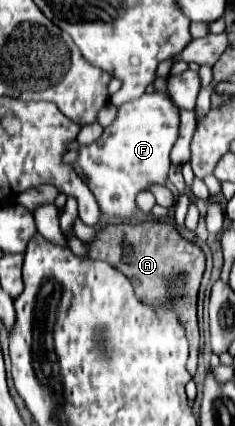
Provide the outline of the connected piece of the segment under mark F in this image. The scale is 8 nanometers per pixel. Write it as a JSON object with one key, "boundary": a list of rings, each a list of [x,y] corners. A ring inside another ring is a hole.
{"boundary":[[[142,94],[138,100],[126,102],[118,108],[116,120],[104,128],[104,134],[90,146],[80,148],[76,172],[86,176],[86,184],[96,196],[100,210],[112,222],[132,220],[136,208],[136,194],[148,184],[164,184],[170,168],[170,150],[178,138],[178,108],[168,94]]]}

